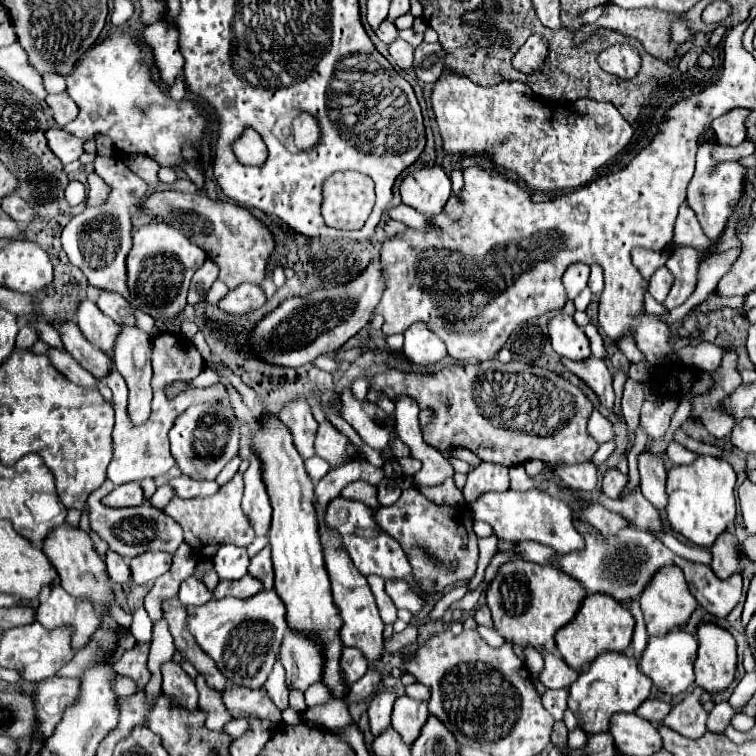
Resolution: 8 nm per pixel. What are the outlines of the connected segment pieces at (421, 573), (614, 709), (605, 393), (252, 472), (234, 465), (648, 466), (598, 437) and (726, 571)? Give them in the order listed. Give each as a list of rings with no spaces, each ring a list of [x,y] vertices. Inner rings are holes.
[[[407,488],[395,504],[377,508],[373,520],[383,528],[383,532],[403,544],[413,570],[413,580],[419,584],[423,598],[443,592],[449,584],[467,582],[475,576],[479,548],[473,532],[473,516],[467,504],[435,504],[419,490]],[[453,560],[457,560],[457,568],[451,568]]]
[[[607,652],[603,656],[597,656],[595,664],[589,664],[569,686],[567,704],[585,734],[593,736],[599,732],[607,732],[607,724],[613,714],[635,712],[637,706],[649,698],[651,686],[651,680],[643,676],[643,672],[639,672],[637,660],[633,656]]]
[[[593,356],[583,362],[573,362],[573,360],[563,358],[563,366],[569,372],[573,372],[575,376],[579,376],[597,394],[597,400],[603,408],[607,408],[607,410],[613,408],[613,400],[615,400],[613,386],[611,386],[613,380],[611,380],[611,374],[603,360],[593,358]]]
[[[251,452],[249,456],[249,468],[243,474],[243,482],[245,482],[243,504],[241,504],[243,512],[249,516],[255,534],[265,536],[271,524],[271,504],[269,504],[269,496],[261,478],[259,456],[255,456],[255,452]]]
[[[235,456],[223,470],[221,470],[221,474],[215,478],[215,482],[219,484],[219,486],[223,486],[223,484],[227,484],[233,476],[235,476],[235,472],[237,472],[237,468],[239,468],[239,464],[241,464],[241,458],[239,456]]]
[[[647,450],[637,456],[641,474],[641,492],[657,508],[663,510],[667,504],[665,494],[665,454],[649,454]]]
[[[593,410],[591,418],[589,418],[589,424],[587,424],[587,434],[597,444],[603,444],[603,442],[609,442],[613,438],[613,426],[611,426],[611,422],[601,412]]]
[[[725,532],[723,536],[719,536],[719,540],[711,546],[711,554],[713,554],[711,568],[713,568],[715,576],[729,578],[739,572],[741,552],[739,552],[739,542],[737,542],[735,534]]]

